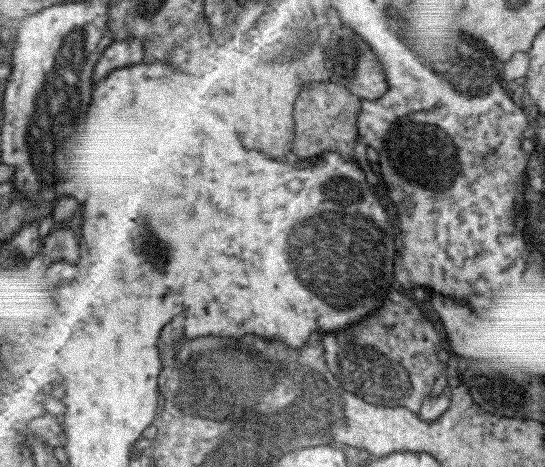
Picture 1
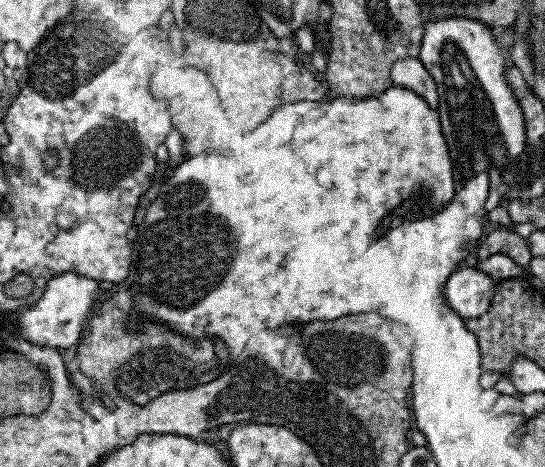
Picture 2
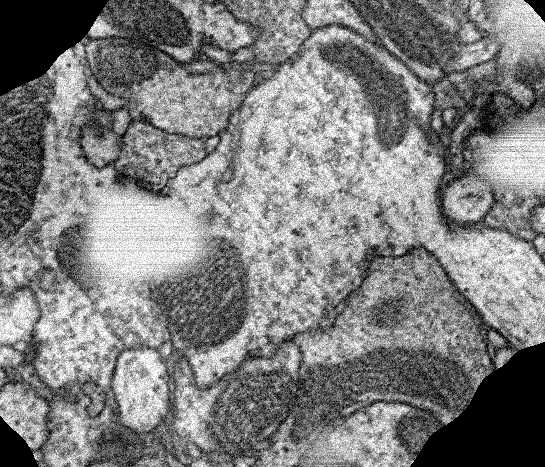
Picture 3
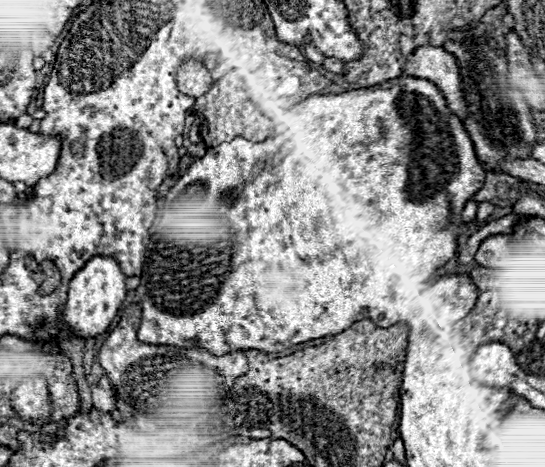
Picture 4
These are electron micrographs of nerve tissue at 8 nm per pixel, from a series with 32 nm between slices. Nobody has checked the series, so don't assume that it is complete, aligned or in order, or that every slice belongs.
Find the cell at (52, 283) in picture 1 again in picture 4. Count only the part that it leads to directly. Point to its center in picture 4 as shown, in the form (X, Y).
(497, 251)

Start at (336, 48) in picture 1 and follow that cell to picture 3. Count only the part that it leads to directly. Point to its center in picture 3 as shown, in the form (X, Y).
(101, 147)

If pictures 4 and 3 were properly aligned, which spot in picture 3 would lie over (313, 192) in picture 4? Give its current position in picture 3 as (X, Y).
(283, 173)

